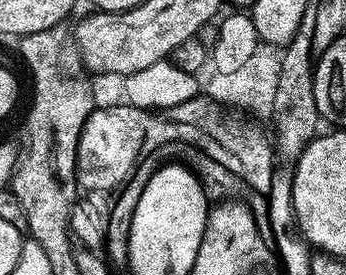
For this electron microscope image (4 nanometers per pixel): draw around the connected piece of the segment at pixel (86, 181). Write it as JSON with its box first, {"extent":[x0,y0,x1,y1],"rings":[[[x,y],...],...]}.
{"extent":[76,93,277,217],"rings":[[[200,93],[189,101],[163,110],[133,107],[133,123],[130,105],[100,106],[85,121],[76,149],[78,198],[87,202],[83,203],[96,216],[107,217],[135,172],[136,167],[131,163],[133,155],[142,153],[146,156],[154,147],[161,147],[174,139],[184,139],[199,147],[195,149],[241,177],[256,196],[267,197],[277,172],[277,154],[272,136],[268,132],[266,135],[253,123],[246,110],[232,110],[232,115],[227,111],[230,110],[224,104]]]}

